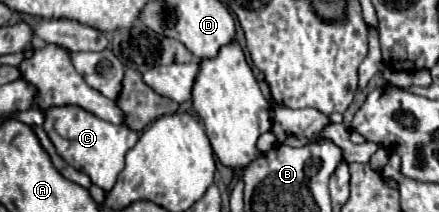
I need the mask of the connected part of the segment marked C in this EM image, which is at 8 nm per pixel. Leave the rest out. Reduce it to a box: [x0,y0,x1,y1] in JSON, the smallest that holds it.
[44,107,138,191]

